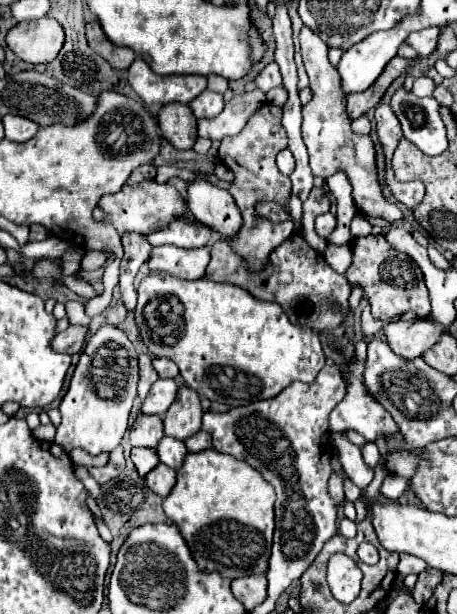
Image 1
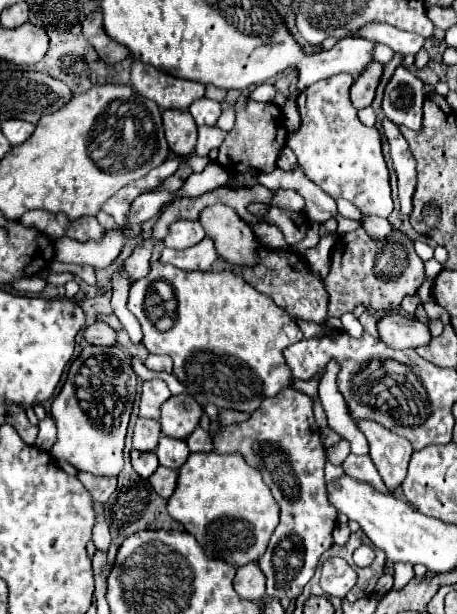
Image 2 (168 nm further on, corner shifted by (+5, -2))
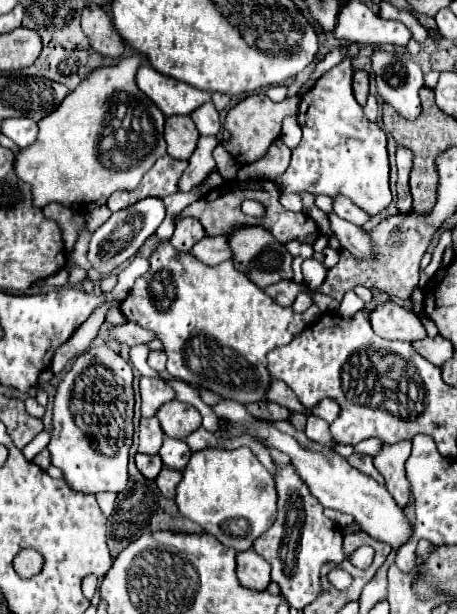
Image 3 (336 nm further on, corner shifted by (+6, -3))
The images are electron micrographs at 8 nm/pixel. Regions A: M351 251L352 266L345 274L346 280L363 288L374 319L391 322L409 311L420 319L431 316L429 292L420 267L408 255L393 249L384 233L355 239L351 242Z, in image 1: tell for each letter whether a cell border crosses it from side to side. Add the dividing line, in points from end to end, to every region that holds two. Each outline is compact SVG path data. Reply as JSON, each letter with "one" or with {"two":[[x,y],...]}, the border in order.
{"A":"one"}

